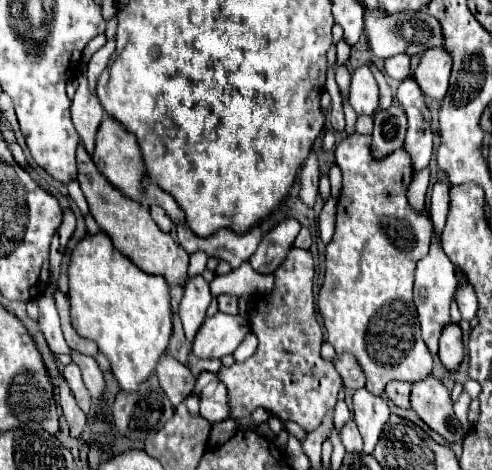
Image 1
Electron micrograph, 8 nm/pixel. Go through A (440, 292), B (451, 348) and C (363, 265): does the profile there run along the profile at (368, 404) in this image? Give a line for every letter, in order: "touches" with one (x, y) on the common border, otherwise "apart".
A: apart
B: apart
C: touches (372, 393)

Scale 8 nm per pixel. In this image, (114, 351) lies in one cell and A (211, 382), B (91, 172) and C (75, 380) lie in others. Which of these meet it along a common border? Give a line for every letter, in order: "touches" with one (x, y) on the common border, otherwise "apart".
A: apart
B: touches (132, 260)
C: apart

